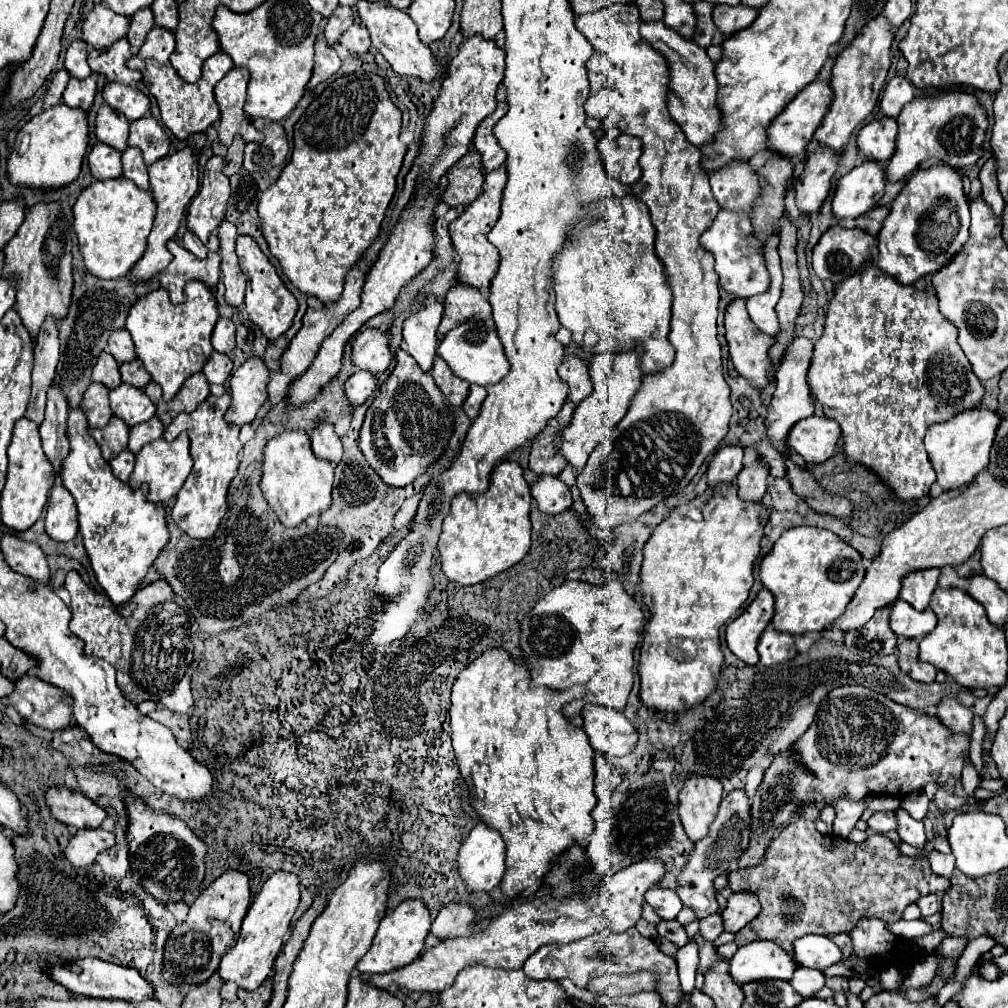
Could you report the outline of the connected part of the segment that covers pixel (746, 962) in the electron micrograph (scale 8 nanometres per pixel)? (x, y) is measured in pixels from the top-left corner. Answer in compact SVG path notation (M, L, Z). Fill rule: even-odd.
M753 941L743 947L729 959L731 975L739 985L759 979L781 979L791 981L797 965L791 955L777 947L775 941Z

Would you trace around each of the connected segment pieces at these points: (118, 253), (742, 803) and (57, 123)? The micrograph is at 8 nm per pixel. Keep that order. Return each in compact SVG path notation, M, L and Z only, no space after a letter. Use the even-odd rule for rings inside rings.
M125 177L93 181L85 187L73 205L73 229L85 269L99 279L125 277L141 259L141 253L145 253L145 241L153 225L153 209L155 205L149 191L137 189L137 185Z
M733 791L721 801L717 819L709 827L709 835L697 841L693 851L689 853L689 861L681 869L679 879L677 879L677 895L685 907L695 911L697 919L717 913L717 899L715 899L717 893L715 893L713 881L715 877L719 877L721 873L729 869L729 865L741 855L745 845L749 843L749 825L751 825L749 797L745 791Z
M55 105L47 111L41 111L37 117L33 117L23 129L17 133L15 139L15 147L7 159L7 179L13 185L23 185L29 187L33 191L51 191L51 189L59 189L69 185L71 181L77 179L79 171L81 171L81 161L87 149L87 141L89 141L89 125L87 125L87 115L81 109L69 109L67 105ZM22 142L28 142L28 149L23 155L17 155Z

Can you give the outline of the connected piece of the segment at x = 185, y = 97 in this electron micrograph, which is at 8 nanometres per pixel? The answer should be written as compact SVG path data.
M153 27L147 33L139 53L127 61L127 67L143 75L143 83L149 87L151 95L155 97L165 127L169 127L177 139L187 139L189 135L201 133L217 121L217 103L213 97L213 87L233 69L233 63L229 61L229 57L225 57L225 53L215 53L215 57L209 57L203 63L201 79L191 85L191 83L183 83L181 77L177 77L177 71L169 65L169 55L173 53L173 49L175 49L173 33L161 27Z

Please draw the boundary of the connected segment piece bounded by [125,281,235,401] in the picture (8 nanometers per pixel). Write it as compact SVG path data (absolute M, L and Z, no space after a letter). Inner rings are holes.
M189 281L185 285L185 303L173 305L169 301L167 289L157 289L141 299L127 313L125 329L131 333L135 343L137 359L143 361L151 379L161 385L163 399L171 401L183 381L195 373L199 373L209 359L211 351L231 353L235 349L235 325L231 319L219 319L217 301L209 287L201 285L201 281ZM215 325L215 329L213 329ZM213 331L213 337L211 337ZM213 343L213 347L211 347Z

